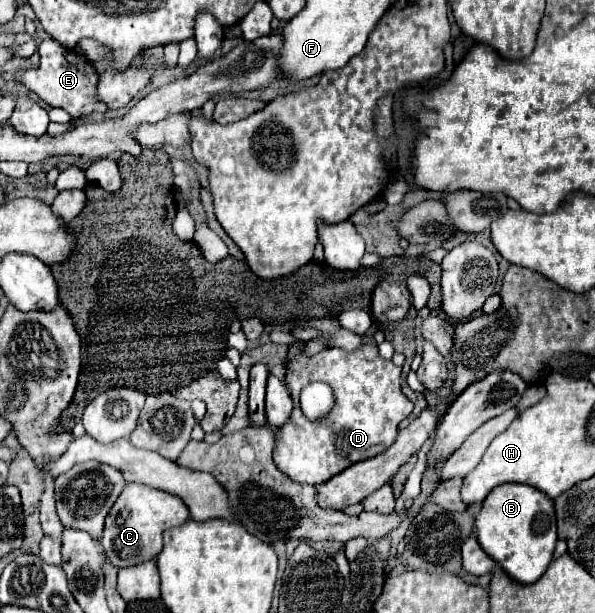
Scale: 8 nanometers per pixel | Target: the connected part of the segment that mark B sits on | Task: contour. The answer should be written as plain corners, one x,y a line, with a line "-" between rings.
500,485
484,499
476,515
476,539
484,553
514,581
536,583
548,569
556,545
554,501
530,485

